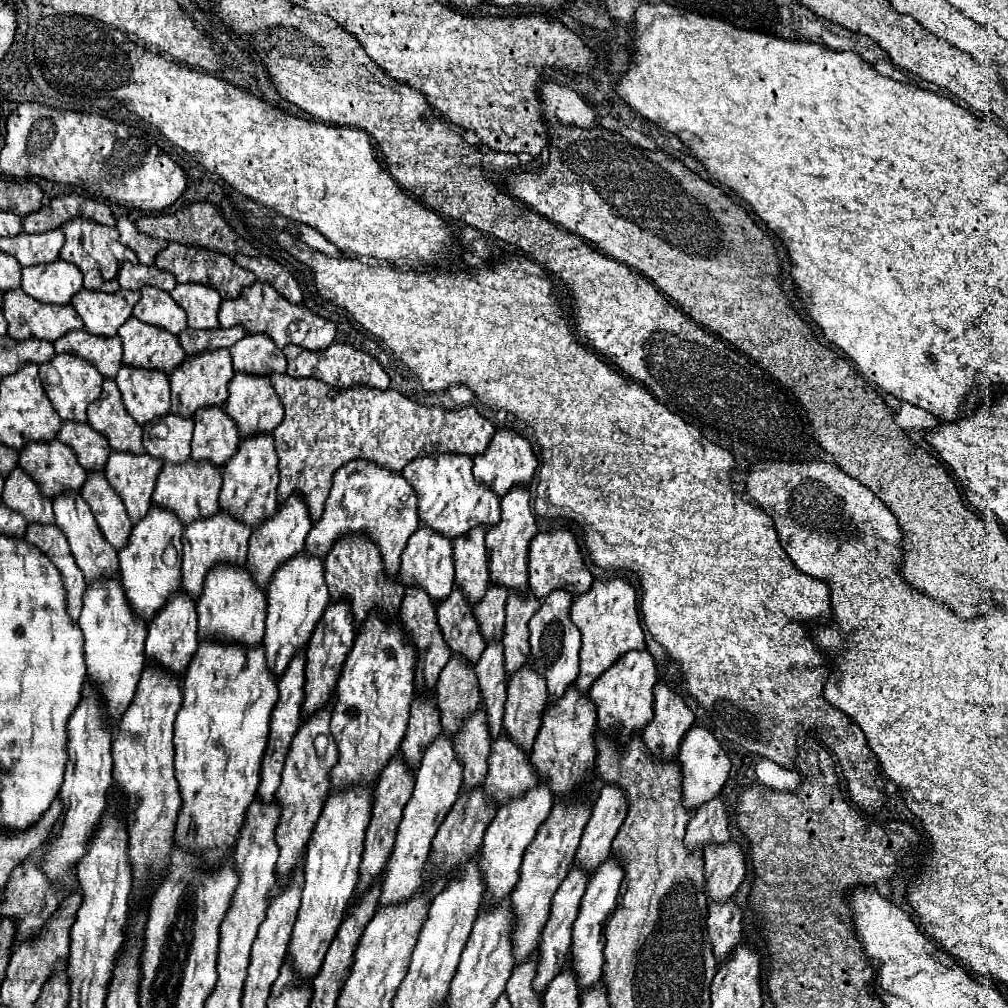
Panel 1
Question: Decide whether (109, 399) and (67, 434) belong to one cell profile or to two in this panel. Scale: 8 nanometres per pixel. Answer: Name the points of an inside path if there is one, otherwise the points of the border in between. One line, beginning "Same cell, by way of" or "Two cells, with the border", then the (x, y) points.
Two cells, with the border (86, 422), (89, 422), (93, 429), (99, 430), (99, 433), (103, 433), (107, 437), (112, 450)

